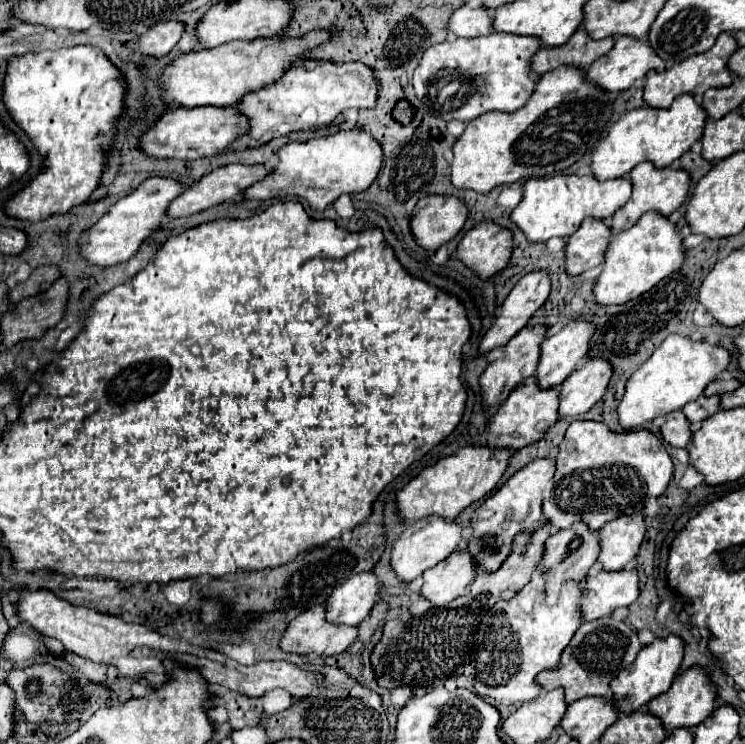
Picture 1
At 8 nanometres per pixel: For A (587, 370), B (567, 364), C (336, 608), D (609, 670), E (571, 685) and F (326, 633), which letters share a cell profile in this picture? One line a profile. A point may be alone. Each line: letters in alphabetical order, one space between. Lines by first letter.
A
B
C
D E
F

